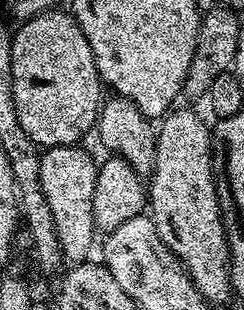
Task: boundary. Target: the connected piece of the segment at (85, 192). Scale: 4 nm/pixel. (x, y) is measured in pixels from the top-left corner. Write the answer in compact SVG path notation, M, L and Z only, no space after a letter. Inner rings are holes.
M82 146L48 148L40 155L40 186L52 210L52 222L56 222L56 234L63 257L71 265L83 263L94 244L96 229L92 218L92 194L96 194L98 164Z

